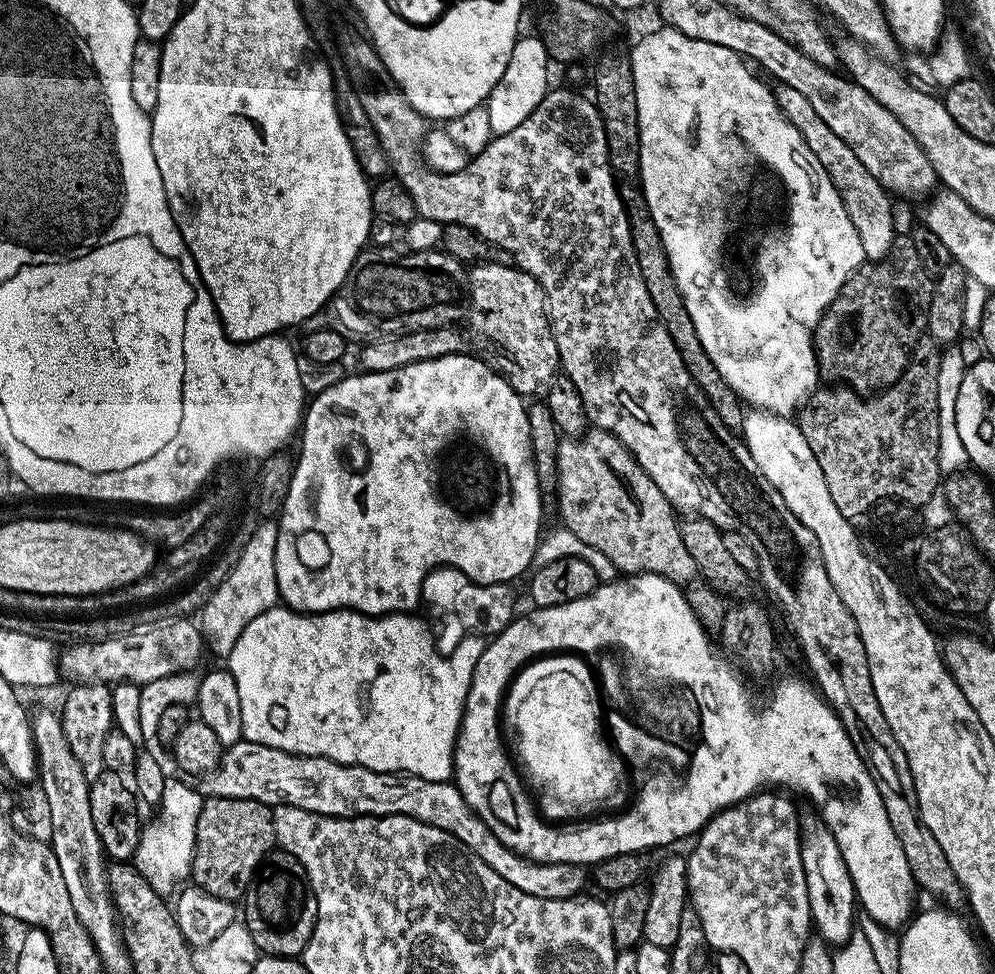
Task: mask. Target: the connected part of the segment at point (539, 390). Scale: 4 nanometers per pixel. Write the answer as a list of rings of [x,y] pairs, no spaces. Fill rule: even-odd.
[[[481,262],[467,273],[466,324],[472,327],[480,343],[479,355],[489,368],[499,372],[521,397],[543,397],[560,372],[560,355],[549,328],[544,291],[521,268],[492,263]]]

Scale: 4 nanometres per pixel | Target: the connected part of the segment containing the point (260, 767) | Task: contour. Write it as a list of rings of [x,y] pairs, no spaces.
[[[242,738],[237,744],[225,747],[220,764],[213,772],[203,777],[199,784],[201,788],[199,791],[205,797],[246,798],[269,806],[277,804],[298,806],[302,810],[313,812],[319,816],[339,816],[341,818],[409,816],[423,824],[438,826],[438,830],[446,830],[446,834],[458,838],[458,842],[462,842],[471,852],[478,854],[478,858],[482,858],[482,862],[486,862],[486,866],[490,866],[490,870],[494,870],[494,874],[498,874],[498,878],[506,878],[506,882],[510,882],[510,886],[518,886],[518,890],[522,890],[526,894],[534,894],[534,898],[565,900],[571,896],[581,895],[587,889],[584,887],[589,887],[590,884],[589,873],[581,865],[539,864],[510,850],[510,846],[503,844],[498,838],[498,834],[494,834],[494,830],[490,830],[490,826],[486,826],[486,822],[482,822],[482,818],[478,818],[478,814],[474,814],[474,810],[470,810],[466,798],[462,798],[455,783],[447,780],[427,780],[417,776],[408,776],[405,772],[379,772],[357,764],[339,764],[330,758],[321,756],[299,756],[293,752],[283,752],[277,748],[262,746],[258,742],[250,742]]]

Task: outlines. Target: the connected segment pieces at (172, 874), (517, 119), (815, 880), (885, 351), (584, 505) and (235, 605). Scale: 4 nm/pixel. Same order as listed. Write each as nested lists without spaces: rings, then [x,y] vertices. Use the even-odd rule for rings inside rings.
[[[167,790],[162,794],[158,815],[140,833],[140,845],[134,857],[136,869],[143,874],[146,882],[150,882],[150,886],[154,886],[156,893],[165,898],[171,897],[177,891],[176,883],[187,881],[192,871],[196,827],[202,803],[201,797],[196,796],[173,796]]]
[[[524,34],[517,39],[514,50],[510,54],[510,62],[506,62],[506,70],[502,78],[498,78],[494,90],[488,95],[486,101],[490,116],[490,130],[493,134],[498,136],[506,134],[514,130],[514,126],[522,126],[522,122],[526,122],[526,118],[534,114],[538,102],[542,102],[544,95],[550,91],[548,64],[550,65],[550,57],[539,35]]]
[[[801,815],[800,849],[802,850],[802,884],[808,891],[806,907],[812,915],[815,935],[829,946],[843,946],[852,936],[854,921],[858,916],[858,901],[850,870],[838,850],[838,842],[819,815]]]
[[[900,238],[893,243],[887,257],[865,263],[856,269],[838,289],[834,302],[820,313],[820,321],[814,329],[814,364],[821,381],[835,382],[875,394],[900,380],[900,375],[910,363],[910,353],[926,332],[926,314],[932,297],[933,277],[922,267],[918,250],[911,239]]]
[[[593,427],[582,436],[561,439],[558,446],[558,454],[556,455],[556,490],[554,499],[556,499],[557,506],[560,507],[560,516],[564,519],[561,520],[563,527],[569,528],[584,548],[593,548],[601,551],[616,567],[617,573],[653,572],[681,586],[687,586],[697,579],[698,573],[694,566],[694,558],[690,558],[686,545],[682,543],[678,516],[672,507],[672,503],[662,494],[662,490],[658,490],[658,486],[654,486],[650,474],[646,474],[646,470],[642,470],[642,466],[638,466],[638,462],[630,454],[630,450],[626,450],[626,446],[622,446],[622,442],[618,442],[618,438],[614,438],[614,434],[603,432],[600,428]]]
[[[274,520],[261,521],[260,526],[250,538],[240,560],[220,588],[216,590],[200,613],[201,631],[209,638],[213,638],[214,648],[220,658],[226,658],[234,643],[242,634],[245,626],[253,621],[258,614],[275,607],[279,601],[277,590],[277,574],[274,570],[274,554],[277,546],[277,526]]]

